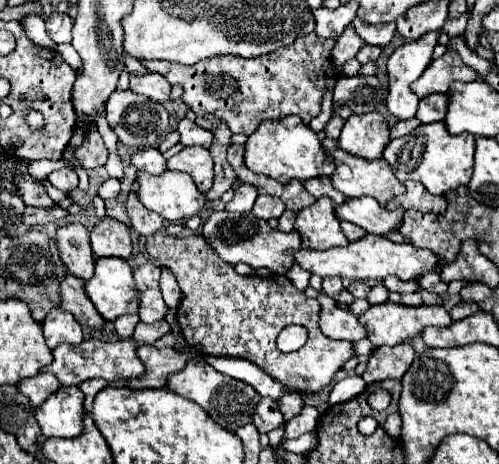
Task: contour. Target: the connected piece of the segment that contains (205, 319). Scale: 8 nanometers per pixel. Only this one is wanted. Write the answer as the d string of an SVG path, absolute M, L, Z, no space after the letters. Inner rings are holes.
M152 234L146 240L146 250L152 260L156 260L160 266L166 266L172 270L176 276L180 290L182 290L182 300L176 310L178 324L182 328L184 338L188 340L190 346L194 346L198 352L204 356L232 356L232 358L244 358L258 368L262 368L268 376L274 380L282 382L286 388L294 392L304 392L304 394L318 394L322 388L330 384L334 374L344 366L344 362L354 354L354 348L350 342L340 342L332 340L324 334L320 334L320 326L316 320L316 314L320 314L320 304L314 298L306 298L304 292L300 292L286 276L270 274L266 278L262 276L240 276L232 266L228 266L224 260L216 258L216 252L204 242L200 234L190 234L190 236L168 236L168 234ZM288 324L302 324L308 330L308 342L304 348L298 352L284 354L276 348L276 336L280 330Z

